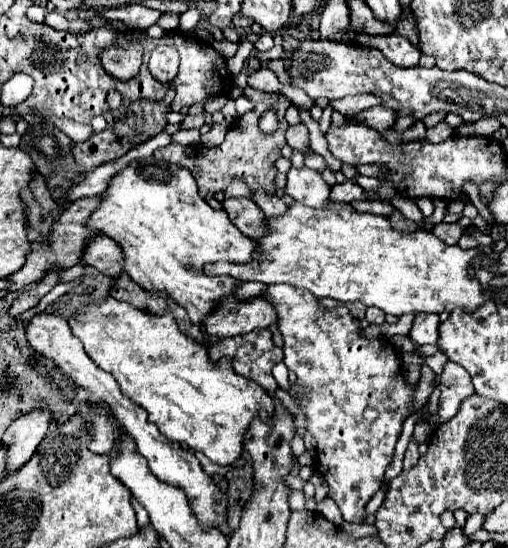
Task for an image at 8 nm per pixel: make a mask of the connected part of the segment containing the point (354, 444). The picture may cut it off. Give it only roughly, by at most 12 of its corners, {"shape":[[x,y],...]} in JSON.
{"shape":[[270,284],[290,396],[346,522],[416,388],[344,304]]}

